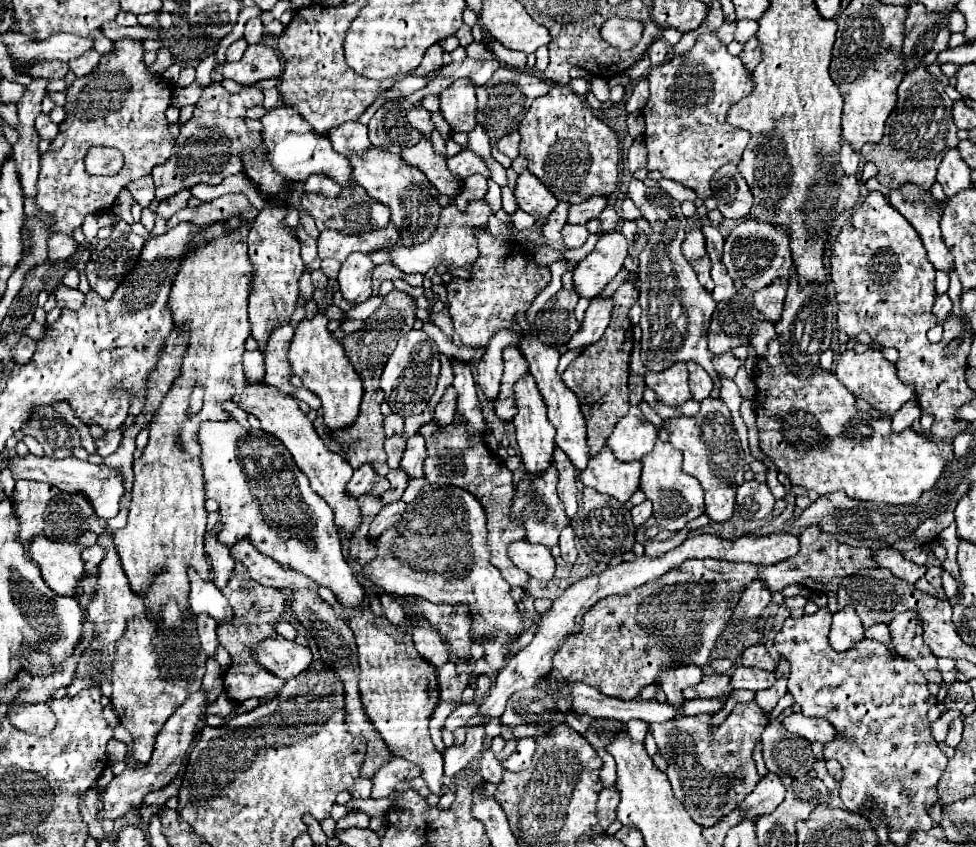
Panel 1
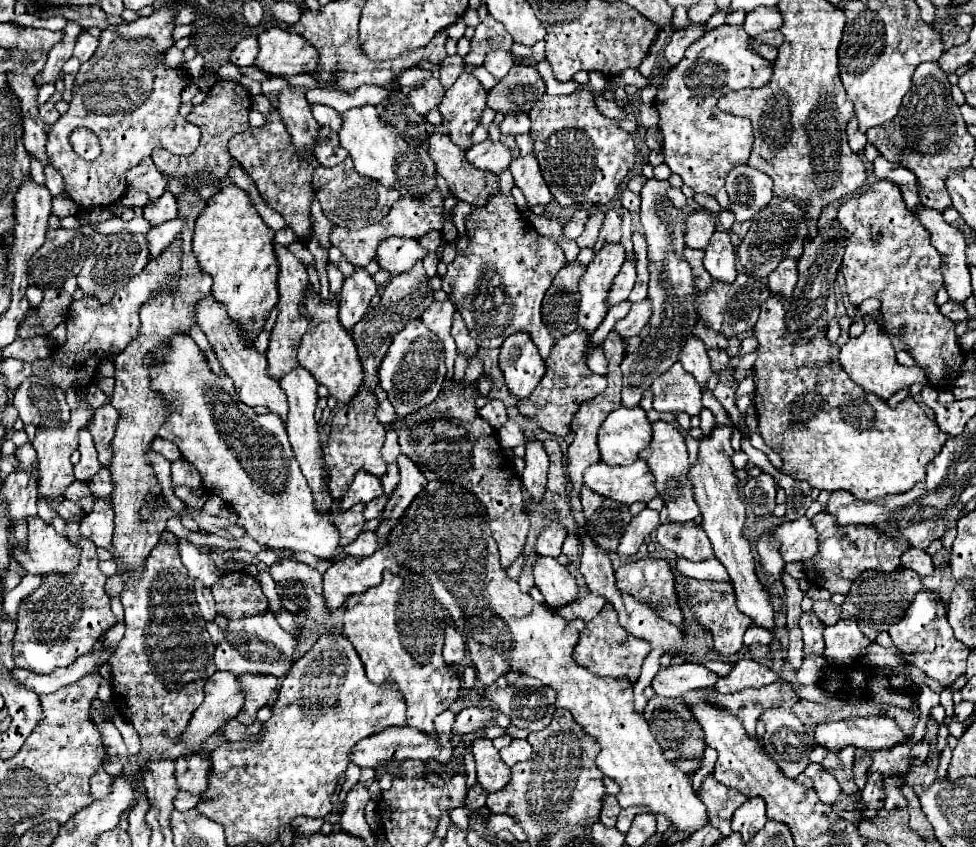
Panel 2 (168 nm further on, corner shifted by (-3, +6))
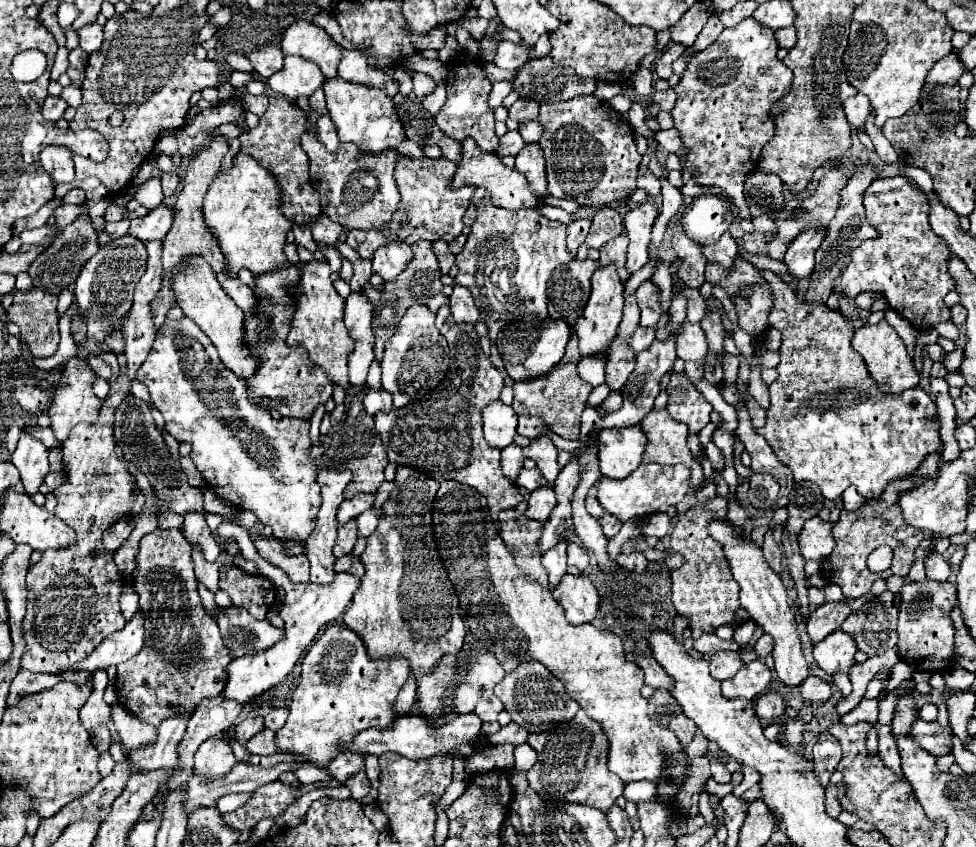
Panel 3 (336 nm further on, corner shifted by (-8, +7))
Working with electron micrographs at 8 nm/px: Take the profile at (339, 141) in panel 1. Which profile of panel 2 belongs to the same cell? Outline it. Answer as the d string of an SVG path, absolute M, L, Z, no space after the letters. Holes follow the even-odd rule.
M312 106L312 112L314 112L314 118L322 124L322 126L328 126L332 128L334 132L338 132L342 128L342 118L340 114L334 110L334 108L328 108L328 106Z

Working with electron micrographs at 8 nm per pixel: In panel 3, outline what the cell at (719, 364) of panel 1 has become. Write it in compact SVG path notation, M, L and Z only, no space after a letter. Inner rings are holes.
M681 283L679 287L681 293L687 297L687 321L701 321L701 315L705 313L705 301L699 289L687 289L685 283Z

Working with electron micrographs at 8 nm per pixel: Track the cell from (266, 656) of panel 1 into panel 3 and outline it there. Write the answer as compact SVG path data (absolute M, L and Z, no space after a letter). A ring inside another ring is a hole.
M231 605L229 609L219 609L217 623L221 637L233 657L253 655L281 639L281 629L275 629L267 619L253 619L245 609L239 609L235 605Z

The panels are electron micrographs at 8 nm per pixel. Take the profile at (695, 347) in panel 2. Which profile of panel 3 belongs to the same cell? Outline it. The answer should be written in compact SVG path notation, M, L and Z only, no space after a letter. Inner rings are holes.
M683 323L675 339L677 357L683 361L705 361L707 339L697 323Z

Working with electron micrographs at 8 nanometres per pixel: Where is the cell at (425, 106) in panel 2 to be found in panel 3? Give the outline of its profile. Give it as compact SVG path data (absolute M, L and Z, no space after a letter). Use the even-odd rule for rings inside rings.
M415 73L413 75L413 85L415 85L415 93L417 93L419 99L435 89L435 81L425 73Z

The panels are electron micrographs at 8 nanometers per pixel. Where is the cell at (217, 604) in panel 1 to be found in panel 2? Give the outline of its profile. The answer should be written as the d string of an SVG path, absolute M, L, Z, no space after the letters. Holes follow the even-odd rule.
M180 540L178 548L182 564L186 566L192 580L200 582L206 588L212 588L212 584L222 578L222 572L216 568L214 560L208 554L202 554L194 544L190 544L188 540Z

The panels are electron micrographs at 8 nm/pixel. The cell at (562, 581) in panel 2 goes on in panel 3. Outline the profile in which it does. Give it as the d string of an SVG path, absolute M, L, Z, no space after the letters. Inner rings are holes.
M565 575L561 587L553 587L553 595L563 605L571 625L591 623L599 615L599 593L589 577Z

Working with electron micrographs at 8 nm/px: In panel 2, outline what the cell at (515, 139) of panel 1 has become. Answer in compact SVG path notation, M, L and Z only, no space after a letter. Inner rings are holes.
M518 114L518 116L506 116L504 122L500 124L500 132L506 136L520 136L520 134L528 134L530 132L530 118L526 114Z

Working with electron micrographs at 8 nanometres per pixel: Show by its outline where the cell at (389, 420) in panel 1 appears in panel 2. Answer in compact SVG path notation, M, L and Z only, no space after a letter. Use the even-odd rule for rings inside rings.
M388 400L380 402L380 406L378 406L378 410L376 410L376 418L378 418L384 426L388 426L388 424L392 424L392 422L396 420L396 412L394 412L394 408L392 408L392 404L390 404Z

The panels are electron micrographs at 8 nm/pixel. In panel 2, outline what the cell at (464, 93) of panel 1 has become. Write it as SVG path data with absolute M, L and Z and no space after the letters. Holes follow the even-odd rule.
M462 74L456 88L450 88L440 104L442 124L450 130L450 138L460 148L470 148L470 134L480 122L480 114L486 108L486 90L476 86L476 78Z

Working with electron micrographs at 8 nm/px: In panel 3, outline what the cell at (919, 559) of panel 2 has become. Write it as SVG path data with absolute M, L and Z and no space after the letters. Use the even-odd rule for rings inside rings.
M935 551L927 557L925 569L927 569L927 577L935 579L935 581L947 581L949 575L951 575L949 563L939 553L935 553Z

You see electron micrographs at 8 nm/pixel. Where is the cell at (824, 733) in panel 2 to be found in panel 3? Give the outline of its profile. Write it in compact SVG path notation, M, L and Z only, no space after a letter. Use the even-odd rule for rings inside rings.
M917 719L913 723L913 731L911 731L913 739L931 755L939 757L939 755L947 755L953 751L953 729L951 725L941 727L939 723L927 723L923 719Z

